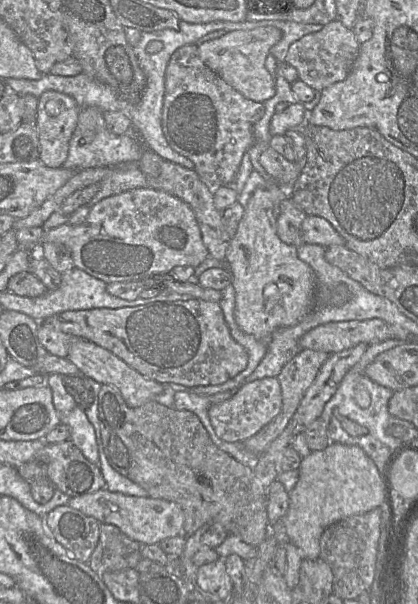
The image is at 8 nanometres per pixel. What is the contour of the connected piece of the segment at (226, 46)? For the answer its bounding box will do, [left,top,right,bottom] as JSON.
[198,26,282,103]

